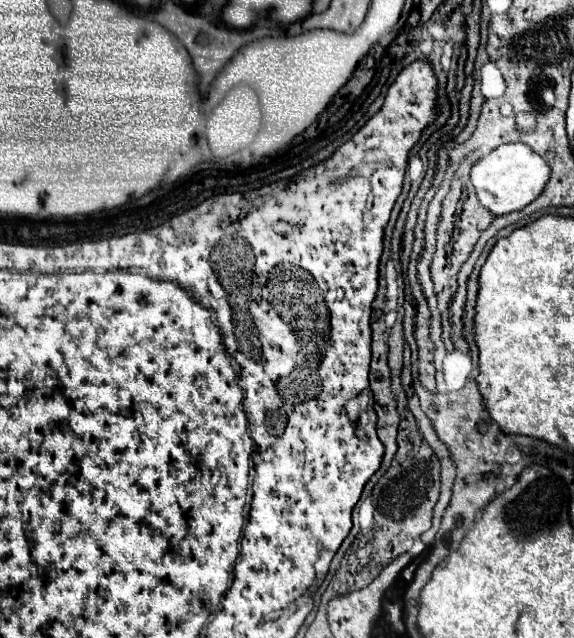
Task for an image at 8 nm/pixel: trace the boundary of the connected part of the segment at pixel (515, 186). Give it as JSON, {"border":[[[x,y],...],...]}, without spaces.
{"border":[[[514,142],[514,144],[498,146],[494,152],[484,156],[478,164],[474,164],[470,178],[472,178],[472,184],[476,188],[480,202],[492,214],[502,216],[508,212],[522,210],[526,204],[530,204],[532,200],[536,200],[540,196],[546,182],[550,180],[550,166],[528,144]]]}

